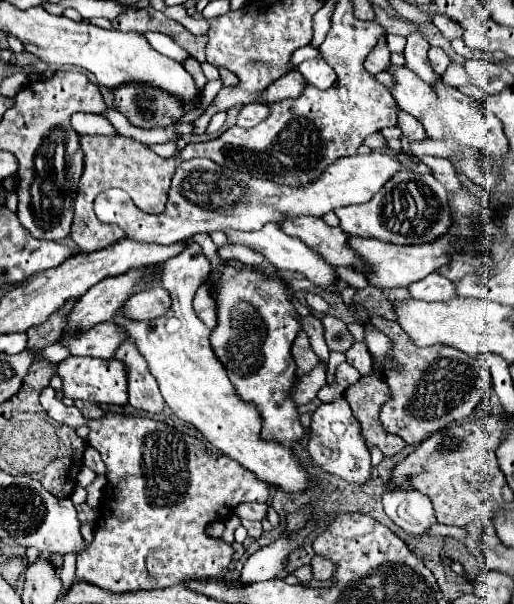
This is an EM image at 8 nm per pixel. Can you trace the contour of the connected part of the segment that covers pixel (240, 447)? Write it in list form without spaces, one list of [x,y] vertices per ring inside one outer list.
[[[192,239],[184,241],[182,253],[164,263],[162,285],[174,297],[174,303],[168,309],[166,317],[154,321],[134,321],[120,311],[114,321],[128,333],[134,345],[138,345],[138,351],[146,359],[150,373],[160,385],[166,405],[174,411],[178,419],[194,425],[214,447],[218,447],[224,455],[256,473],[256,477],[266,481],[268,485],[278,485],[286,491],[306,489],[308,473],[304,465],[296,461],[292,447],[260,439],[262,425],[258,421],[258,411],[254,409],[254,405],[242,403],[236,397],[222,363],[216,359],[210,347],[210,329],[196,317],[192,309],[194,293],[208,275],[208,271],[210,261],[202,253],[200,245]]]

